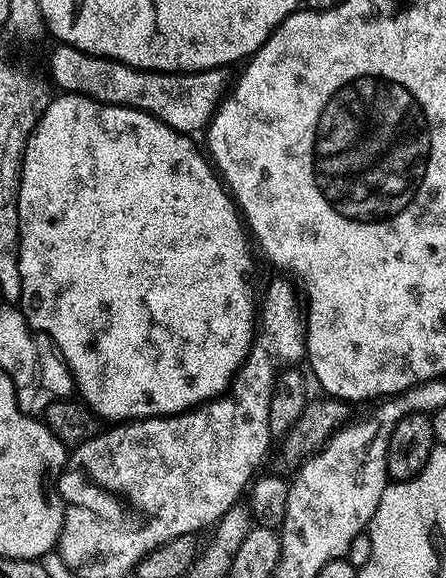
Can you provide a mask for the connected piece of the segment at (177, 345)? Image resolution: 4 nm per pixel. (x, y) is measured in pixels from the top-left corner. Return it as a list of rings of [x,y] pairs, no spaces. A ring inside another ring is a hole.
[[[61,93],[56,97],[50,98],[37,128],[29,136],[25,162],[21,164],[21,188],[17,198],[21,238],[20,306],[26,321],[34,332],[46,331],[53,338],[54,345],[61,350],[62,357],[73,370],[73,379],[81,390],[80,398],[102,420],[132,421],[180,415],[200,407],[202,403],[216,400],[222,393],[228,392],[229,384],[249,355],[255,338],[255,299],[253,303],[253,287],[249,284],[249,270],[253,267],[253,259],[249,256],[251,239],[233,196],[221,182],[202,148],[200,151],[186,132],[171,129],[163,121],[133,107],[97,103],[86,95]]]

